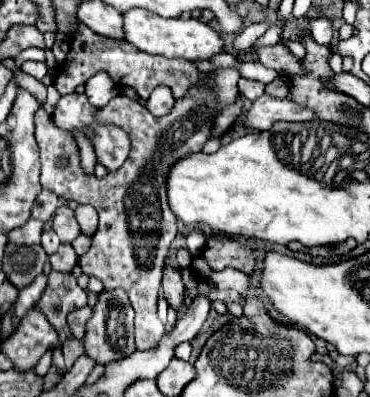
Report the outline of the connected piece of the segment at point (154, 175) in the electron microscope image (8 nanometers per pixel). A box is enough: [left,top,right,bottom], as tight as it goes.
[35,68,241,350]

